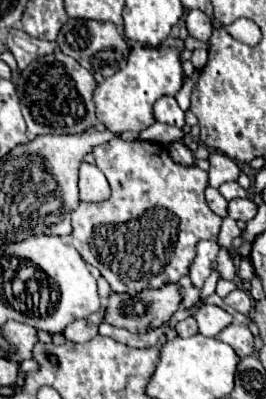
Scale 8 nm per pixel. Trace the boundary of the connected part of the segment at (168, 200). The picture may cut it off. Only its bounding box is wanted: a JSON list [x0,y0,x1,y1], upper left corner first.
[72,138,222,294]

